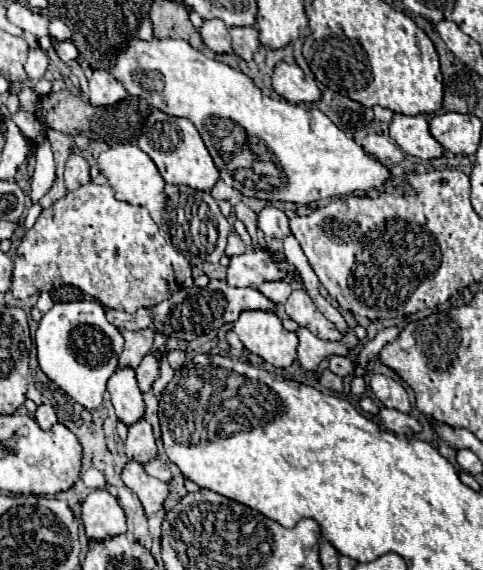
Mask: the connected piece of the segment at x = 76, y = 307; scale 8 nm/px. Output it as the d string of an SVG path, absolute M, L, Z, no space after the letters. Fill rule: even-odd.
M71 301L71 303L55 303L39 321L35 331L35 345L37 345L37 359L39 367L45 375L69 397L81 403L85 409L97 409L103 403L105 383L117 369L117 359L123 349L123 335L117 327L113 327L105 319L105 309L99 301Z

